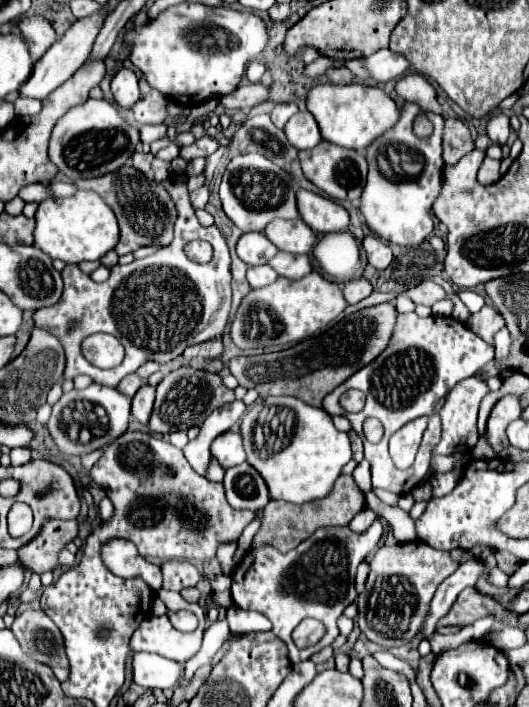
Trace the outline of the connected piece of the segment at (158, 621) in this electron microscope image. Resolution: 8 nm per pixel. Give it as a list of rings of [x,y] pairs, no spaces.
[[[203,607],[197,609],[197,617],[199,617],[199,627],[193,633],[177,631],[167,617],[151,617],[135,629],[129,641],[129,647],[131,651],[157,653],[177,663],[185,663],[201,647],[201,637],[203,637],[205,623],[207,623],[207,615]]]

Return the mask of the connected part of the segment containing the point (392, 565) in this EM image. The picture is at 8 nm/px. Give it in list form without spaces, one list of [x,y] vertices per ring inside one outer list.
[[[423,541],[381,545],[369,565],[371,571],[365,591],[357,599],[357,623],[369,641],[383,647],[401,647],[417,637],[429,613],[435,589],[459,567],[447,551],[437,551]]]

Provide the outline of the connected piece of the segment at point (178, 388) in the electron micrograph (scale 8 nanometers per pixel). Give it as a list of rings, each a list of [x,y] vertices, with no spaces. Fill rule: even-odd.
[[[183,365],[171,371],[167,377],[163,377],[163,381],[157,385],[157,399],[155,399],[153,415],[149,419],[149,429],[157,435],[167,435],[173,431],[185,431],[193,425],[199,427],[213,409],[233,399],[235,399],[233,391],[223,385],[219,375]]]

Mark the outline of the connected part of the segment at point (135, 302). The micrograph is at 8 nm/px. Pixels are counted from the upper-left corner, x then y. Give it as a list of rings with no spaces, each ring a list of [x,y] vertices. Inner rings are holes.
[[[169,177],[169,179],[161,181],[161,185],[169,191],[169,195],[177,207],[173,243],[169,247],[157,249],[153,255],[149,255],[145,259],[133,261],[129,265],[111,267],[111,277],[105,283],[95,283],[77,265],[65,265],[65,271],[61,271],[63,283],[65,283],[61,301],[53,307],[45,307],[45,309],[39,309],[33,313],[35,327],[45,329],[47,333],[53,333],[65,349],[63,379],[75,379],[77,375],[89,375],[91,379],[95,379],[95,383],[117,387],[117,383],[123,377],[127,377],[129,373],[135,373],[143,363],[155,361],[159,365],[165,365],[167,361],[179,357],[187,345],[195,345],[195,343],[209,341],[209,339],[219,339],[225,333],[225,325],[229,319],[229,305],[231,305],[231,273],[229,273],[231,259],[229,259],[229,249],[227,249],[225,237],[219,233],[217,227],[201,227],[199,225],[199,221],[193,213],[193,207],[189,205],[187,181],[177,181],[175,177]],[[193,239],[205,239],[211,243],[213,259],[209,263],[195,263],[185,255],[183,249]],[[73,319],[79,321],[79,325],[69,329],[69,321],[73,321]],[[103,331],[115,335],[123,343],[127,355],[125,355],[125,361],[121,363],[121,367],[97,369],[81,355],[81,341],[91,333],[103,333]]]

